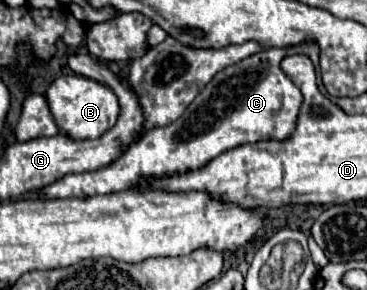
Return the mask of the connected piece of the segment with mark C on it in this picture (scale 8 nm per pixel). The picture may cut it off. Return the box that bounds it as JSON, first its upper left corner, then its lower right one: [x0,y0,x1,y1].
[41,42,319,198]

